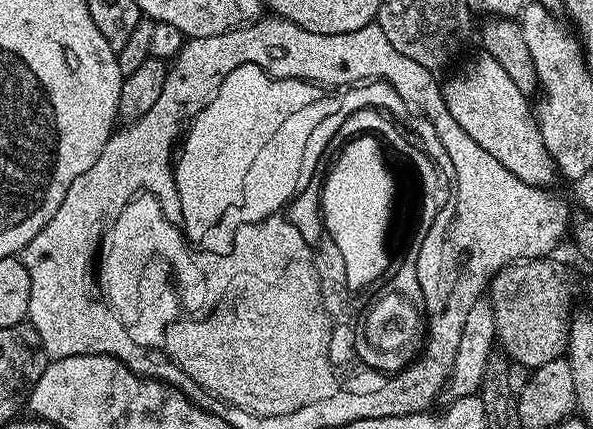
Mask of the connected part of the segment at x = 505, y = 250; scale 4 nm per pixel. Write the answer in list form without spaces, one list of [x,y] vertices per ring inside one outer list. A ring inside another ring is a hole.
[[[260,18],[229,33],[217,33],[217,37],[187,39],[170,64],[165,89],[161,89],[161,97],[157,97],[153,109],[149,109],[149,113],[137,122],[124,126],[124,131],[119,129],[111,134],[105,149],[101,149],[101,157],[97,157],[97,161],[93,161],[93,165],[89,165],[89,169],[85,169],[85,173],[69,185],[69,193],[65,193],[65,201],[61,201],[57,213],[49,217],[49,225],[45,225],[45,229],[41,229],[41,233],[23,247],[21,258],[25,269],[29,269],[31,286],[27,319],[37,329],[48,360],[78,355],[111,355],[148,379],[173,380],[175,388],[184,395],[192,396],[196,383],[208,396],[219,391],[223,399],[243,403],[243,407],[251,407],[251,411],[291,411],[291,407],[299,407],[299,403],[308,403],[310,399],[323,399],[323,395],[331,395],[331,391],[379,391],[379,387],[387,383],[387,375],[391,375],[391,379],[399,379],[399,375],[407,375],[409,365],[416,362],[417,355],[410,353],[403,363],[399,363],[399,367],[395,367],[395,371],[375,371],[374,363],[364,359],[360,351],[362,327],[331,327],[331,311],[371,312],[385,293],[385,285],[351,285],[351,273],[347,272],[343,248],[339,247],[339,283],[335,283],[339,291],[335,291],[335,287],[331,287],[331,291],[323,287],[319,267],[315,267],[315,263],[307,263],[307,259],[311,259],[311,251],[307,251],[307,243],[303,243],[303,239],[295,243],[295,239],[279,239],[279,235],[275,235],[275,279],[267,279],[267,285],[261,277],[253,279],[243,261],[237,265],[235,227],[241,227],[247,233],[247,223],[255,223],[255,219],[243,217],[245,201],[249,201],[251,171],[247,171],[247,187],[237,191],[235,201],[231,199],[216,222],[206,228],[204,239],[194,246],[189,245],[176,224],[163,216],[158,198],[145,193],[148,187],[173,182],[170,176],[163,175],[163,158],[169,153],[165,147],[174,145],[178,125],[203,107],[207,100],[212,100],[215,87],[219,87],[219,79],[223,79],[235,63],[243,63],[243,59],[266,61],[269,64],[268,75],[307,75],[307,79],[340,83],[344,89],[364,81],[389,83],[405,102],[413,105],[418,114],[431,122],[433,129],[437,129],[437,137],[441,137],[441,145],[445,145],[445,153],[449,153],[449,161],[453,161],[455,174],[455,209],[451,215],[455,224],[449,229],[451,255],[447,257],[447,263],[451,265],[451,285],[455,285],[455,313],[461,311],[459,321],[465,321],[469,309],[484,298],[494,275],[507,264],[528,259],[546,260],[547,254],[563,238],[568,238],[572,208],[567,208],[557,196],[550,195],[550,190],[527,186],[521,177],[513,177],[501,161],[489,157],[489,153],[485,153],[485,149],[481,149],[481,145],[477,145],[477,141],[473,141],[473,137],[469,137],[469,133],[465,133],[465,129],[461,129],[449,113],[440,80],[435,80],[436,72],[425,65],[417,65],[417,61],[405,57],[405,53],[393,49],[378,22],[365,25],[365,29],[357,29],[353,33],[326,35],[309,33],[288,19],[267,18]],[[295,347],[299,347],[299,355],[303,355],[303,359],[323,359],[323,363],[319,363],[319,367],[299,367],[299,371],[295,371]],[[146,349],[164,351],[188,376],[179,375],[174,379],[174,365],[165,356]]]

